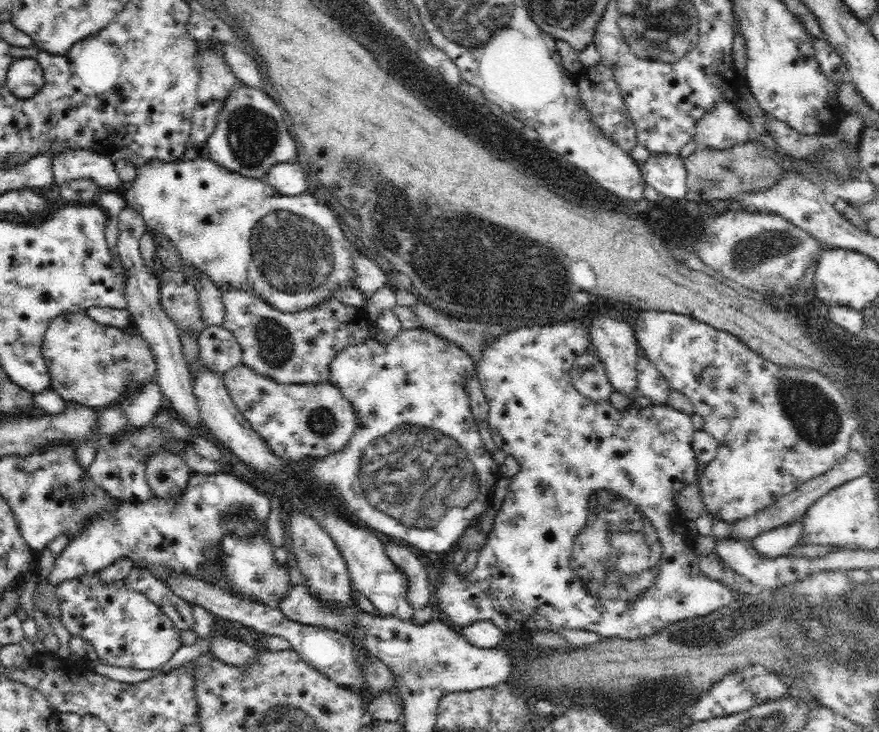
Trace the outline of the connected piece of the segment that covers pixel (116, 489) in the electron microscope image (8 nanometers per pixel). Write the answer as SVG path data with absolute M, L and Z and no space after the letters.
M158 411L150 424L140 427L138 430L117 435L114 442L102 444L95 453L95 459L86 468L88 476L100 487L102 487L114 499L122 502L139 503L147 502L152 496L150 483L146 479L146 460L148 454L158 450L170 450L170 443L164 441L162 432L169 432L171 436L190 444L191 438L196 435L184 421L178 417L174 418L170 412Z

